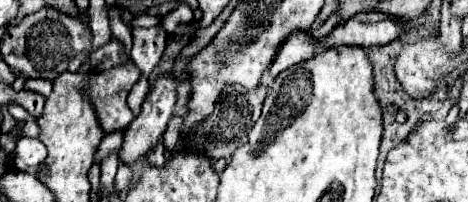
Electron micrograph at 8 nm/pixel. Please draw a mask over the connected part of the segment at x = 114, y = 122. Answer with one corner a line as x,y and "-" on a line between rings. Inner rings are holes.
128,59
128,63
122,67
90,74
86,95
90,97
98,123
106,133
122,131
130,125
130,121
134,121
134,113
128,107
126,97
140,75
142,73
132,59

